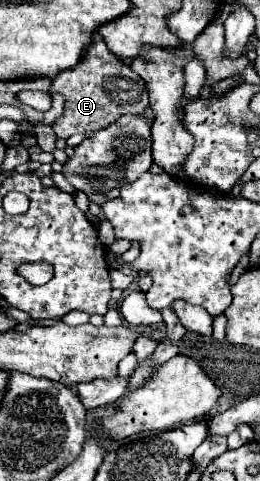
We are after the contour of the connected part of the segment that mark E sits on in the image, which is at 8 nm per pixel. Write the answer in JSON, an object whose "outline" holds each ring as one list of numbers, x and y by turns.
{"outline":[[99,33,91,37,81,61,73,69,63,71,53,79,53,87,65,97,65,111,53,125,55,135,61,139,67,139,75,133,89,135,91,131,105,129,111,125,111,121,117,121,123,115,143,115,149,109,145,81,107,49]]}

